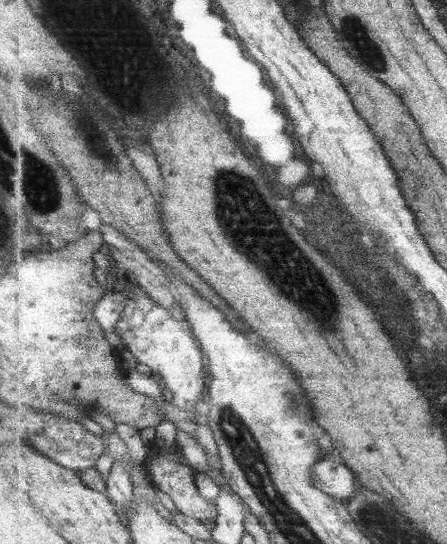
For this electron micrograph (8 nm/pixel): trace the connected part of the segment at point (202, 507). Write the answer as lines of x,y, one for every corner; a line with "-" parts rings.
152,441
148,444
148,458
145,468
149,475
151,482
154,482
156,487
162,492
167,494
172,503
174,504
177,511
190,516
190,518
196,518
196,520
204,521
212,518
213,520
218,520
218,504
216,502
206,502
200,494
198,494
198,488
194,483
194,474
196,471
190,467
189,464
185,463
184,457
179,452
177,443
174,443
174,449
171,449
171,452
175,453
171,457
172,459
168,460
162,455
158,455
158,448
154,445
155,441

